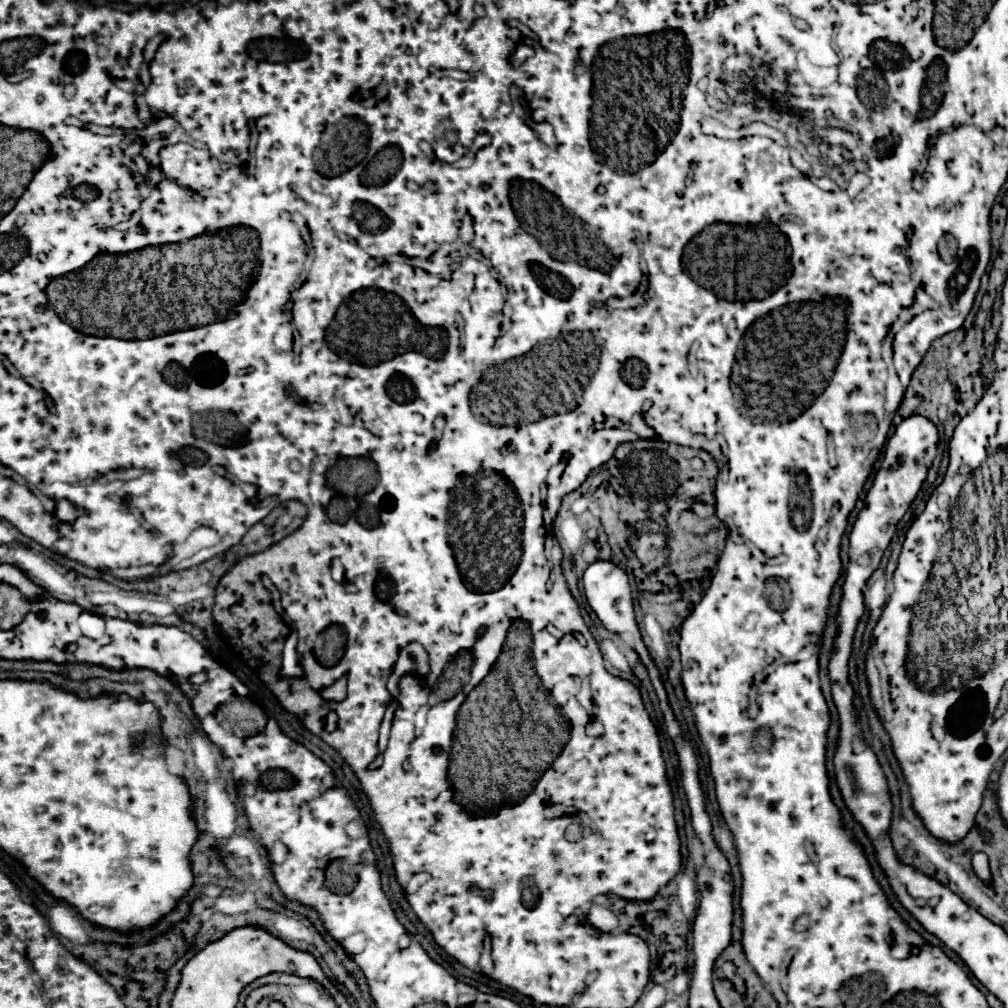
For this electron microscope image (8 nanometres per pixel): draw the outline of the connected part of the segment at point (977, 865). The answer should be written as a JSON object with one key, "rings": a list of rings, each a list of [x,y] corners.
{"rings":[[[976,853],[974,857],[972,857],[972,867],[974,867],[974,871],[976,871],[976,875],[982,879],[982,881],[986,881],[986,883],[990,883],[990,867],[988,867],[988,857],[986,857],[986,853]]]}

